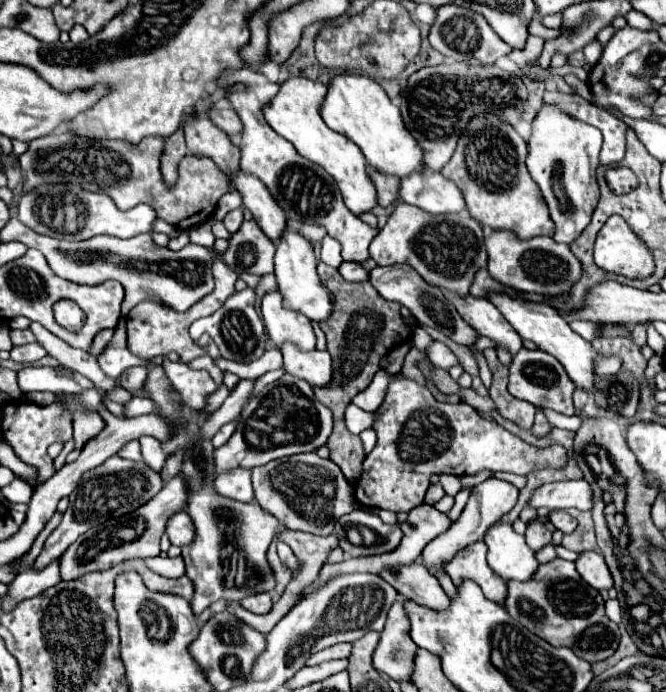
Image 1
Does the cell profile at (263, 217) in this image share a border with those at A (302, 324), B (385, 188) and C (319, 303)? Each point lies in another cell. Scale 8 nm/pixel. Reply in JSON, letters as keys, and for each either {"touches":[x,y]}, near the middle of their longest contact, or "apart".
{"A":"apart","B":"apart","C":{"touches":[282,234]}}

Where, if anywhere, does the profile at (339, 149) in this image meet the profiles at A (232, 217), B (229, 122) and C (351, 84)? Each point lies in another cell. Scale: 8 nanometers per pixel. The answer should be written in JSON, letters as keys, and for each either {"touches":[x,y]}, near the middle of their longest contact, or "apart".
{"A":"apart","B":"apart","C":{"touches":[339,132]}}

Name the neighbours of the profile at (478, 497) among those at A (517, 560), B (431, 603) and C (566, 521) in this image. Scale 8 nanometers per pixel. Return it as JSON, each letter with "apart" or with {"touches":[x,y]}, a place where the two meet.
{"A":{"touches":[487,530]},"B":{"touches":[425,568]},"C":"apart"}

